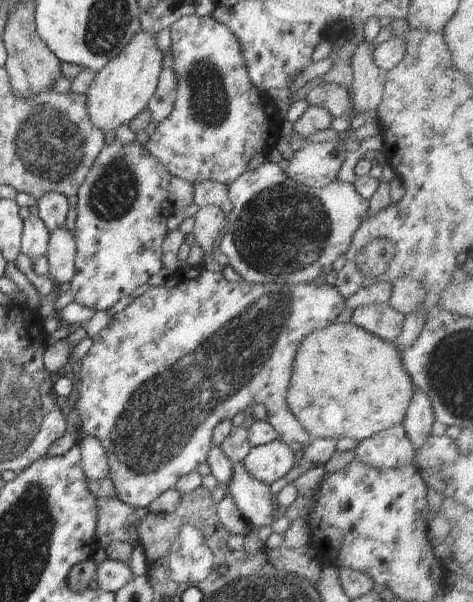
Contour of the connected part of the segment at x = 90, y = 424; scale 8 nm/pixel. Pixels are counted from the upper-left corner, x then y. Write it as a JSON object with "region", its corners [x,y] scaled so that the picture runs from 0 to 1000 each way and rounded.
{"region":[[[395,442],[374,452],[362,452],[349,472],[319,475],[309,485],[281,498],[256,518],[239,522],[230,532],[226,545],[216,547],[197,560],[192,581],[156,606],[163,615],[165,643],[156,650],[159,673],[150,679],[150,691],[159,691],[169,699],[169,719],[197,724],[214,734],[222,744],[222,757],[233,777],[228,794],[239,799],[243,824],[256,834],[279,842],[313,842],[338,821],[357,811],[366,811],[370,802],[383,794],[416,781],[425,771],[438,767],[438,751],[446,744],[448,718],[455,708],[471,698],[490,698],[493,691],[505,684],[518,684],[556,671],[564,679],[569,693],[564,701],[581,711],[607,741],[617,733],[653,741],[660,726],[641,711],[638,704],[615,688],[607,668],[607,645],[619,618],[619,598],[624,585],[645,558],[653,558],[666,548],[691,545],[708,537],[712,525],[729,513],[729,495],[708,475],[681,472],[668,475],[666,470],[645,468],[641,472],[531,472],[516,463],[501,468],[480,467],[469,452],[442,450],[425,442]]]}

